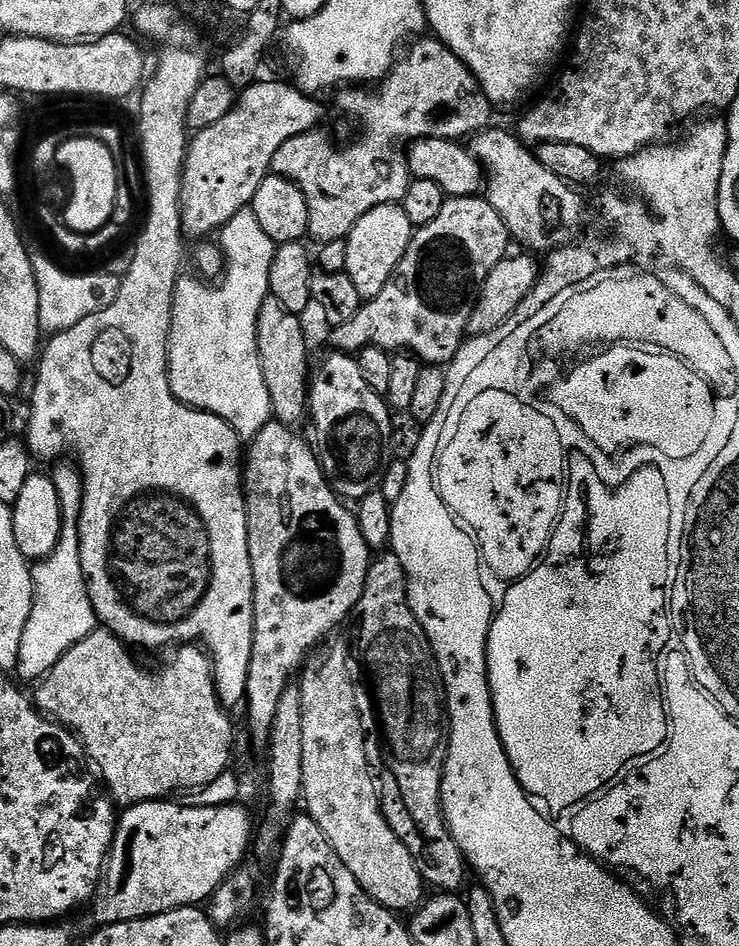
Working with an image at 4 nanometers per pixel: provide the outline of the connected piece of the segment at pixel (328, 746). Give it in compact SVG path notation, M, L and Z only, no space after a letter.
M335 640L305 663L298 680L302 694L302 804L368 897L391 912L408 914L424 903L426 885L417 857L396 837L380 809L376 780L368 773L360 692L348 669L350 648Z

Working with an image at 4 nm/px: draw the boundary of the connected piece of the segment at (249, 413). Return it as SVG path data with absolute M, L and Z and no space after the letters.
M251 206L244 208L238 214L234 214L234 218L230 218L230 222L224 224L218 236L218 244L224 254L225 269L222 273L222 279L219 281L221 284L217 288L211 288L208 285L211 283L205 282L200 278L195 278L196 280L181 278L176 282L176 295L172 301L172 314L168 329L168 381L172 387L173 394L182 403L190 408L195 408L197 412L209 412L218 418L222 418L240 435L241 441L250 442L262 430L262 426L266 426L273 419L270 390L266 390L266 378L262 378L262 362L258 358L258 310L262 310L262 302L270 299L268 290L270 286L270 266L274 262L274 254L278 246L272 241L270 234L266 234L266 230L262 230L261 224L258 223L258 218L254 218L254 210Z

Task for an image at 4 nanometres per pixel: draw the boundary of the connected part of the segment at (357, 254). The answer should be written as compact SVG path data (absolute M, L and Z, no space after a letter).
M400 204L378 206L364 215L354 226L354 230L347 239L344 271L347 272L350 282L358 286L361 301L367 302L374 299L378 294L382 294L384 288L393 283L396 268L402 262L412 241L413 231L410 218L406 218Z

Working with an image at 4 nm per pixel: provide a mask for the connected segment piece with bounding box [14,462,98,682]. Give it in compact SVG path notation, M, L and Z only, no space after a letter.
M60 462L51 469L50 475L58 490L60 499L60 537L46 559L39 561L32 569L34 582L34 606L30 618L26 621L26 630L22 633L22 647L18 649L18 662L15 675L24 680L39 682L82 638L89 636L98 626L96 611L90 602L88 587L82 570L82 546L80 545L80 511L84 497L84 477L75 463Z

